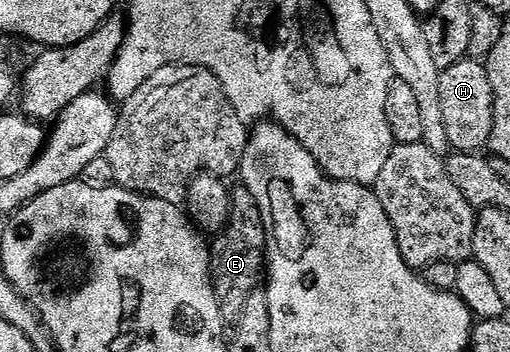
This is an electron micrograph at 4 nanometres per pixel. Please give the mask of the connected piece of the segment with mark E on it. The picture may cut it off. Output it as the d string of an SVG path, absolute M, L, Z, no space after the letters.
M236 187L233 192L233 215L227 231L220 232L210 245L211 285L215 287L224 325L239 324L253 294L260 291L268 247L269 228L264 213L246 188Z

